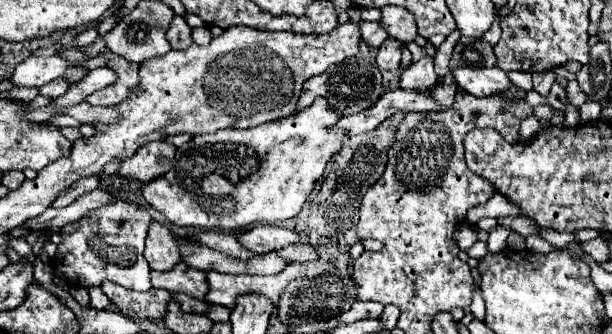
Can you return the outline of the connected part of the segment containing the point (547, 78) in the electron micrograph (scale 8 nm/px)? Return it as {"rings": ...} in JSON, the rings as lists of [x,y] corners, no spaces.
{"rings":[[[542,72],[542,74],[534,74],[534,90],[538,94],[548,94],[552,84],[556,80],[556,74],[554,72]]]}

